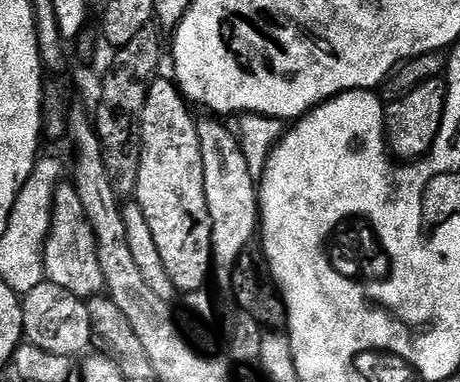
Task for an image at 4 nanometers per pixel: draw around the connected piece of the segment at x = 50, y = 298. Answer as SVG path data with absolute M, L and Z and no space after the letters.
M43 280L40 285L36 285L35 289L25 295L22 302L22 316L25 327L23 334L27 342L48 353L71 358L78 357L78 354L92 343L93 331L87 302L76 298L68 289L63 289L50 280Z

